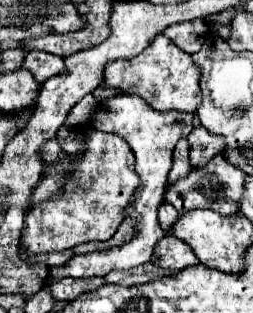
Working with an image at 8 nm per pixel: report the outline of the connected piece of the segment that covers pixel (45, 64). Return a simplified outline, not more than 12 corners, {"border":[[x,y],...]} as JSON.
{"border":[[31,50],[23,68],[43,84],[65,70],[63,58]]}

